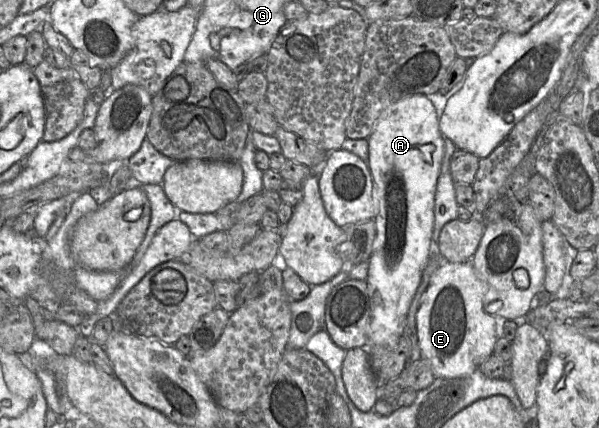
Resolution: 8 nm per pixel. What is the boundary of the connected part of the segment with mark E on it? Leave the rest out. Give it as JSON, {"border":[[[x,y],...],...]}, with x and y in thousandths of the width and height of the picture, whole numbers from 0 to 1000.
{"border":[[[738,612],[735,624],[728,631],[721,645],[716,668],[711,678],[708,694],[705,696],[705,708],[696,731],[696,787],[698,801],[703,818],[705,839],[711,839],[721,855],[723,869],[728,883],[766,883],[786,876],[795,864],[801,862],[805,850],[823,827],[826,804],[831,794],[828,783],[828,738],[816,734],[808,720],[808,696],[813,685],[815,671],[796,643],[788,614],[771,612],[771,614],[753,614]]]}

